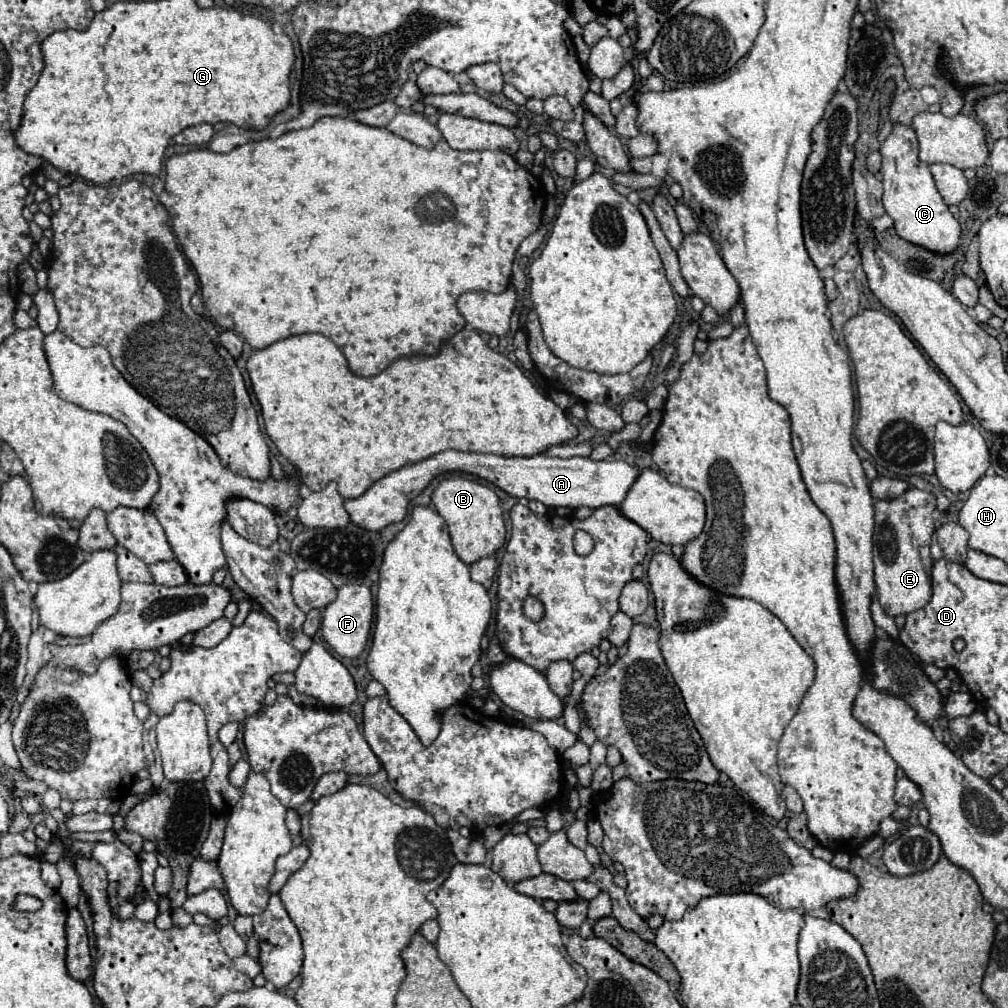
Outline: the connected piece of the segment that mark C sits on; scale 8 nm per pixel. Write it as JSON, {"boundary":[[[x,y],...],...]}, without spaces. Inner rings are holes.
{"boundary":[[[894,125],[892,127],[892,133],[882,141],[882,147],[880,147],[880,153],[882,153],[882,183],[884,183],[884,195],[882,195],[882,205],[886,209],[886,213],[894,219],[894,229],[896,233],[918,245],[918,247],[924,247],[932,253],[952,253],[958,243],[960,243],[960,235],[962,233],[962,226],[960,225],[960,219],[954,217],[950,213],[948,207],[952,205],[946,205],[934,185],[934,177],[930,173],[930,167],[922,161],[918,161],[918,139],[916,139],[916,133],[912,127],[906,127],[906,125]]]}

